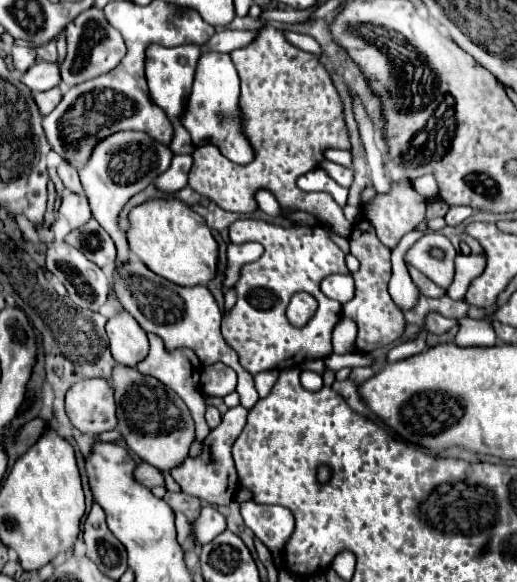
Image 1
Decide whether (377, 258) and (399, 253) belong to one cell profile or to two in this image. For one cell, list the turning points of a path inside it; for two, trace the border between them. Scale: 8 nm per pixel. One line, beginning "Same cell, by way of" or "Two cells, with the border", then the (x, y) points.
Two cells, with the border (391, 251), (392, 275), (388, 284), (388, 292), (393, 298), (393, 303), (404, 312)

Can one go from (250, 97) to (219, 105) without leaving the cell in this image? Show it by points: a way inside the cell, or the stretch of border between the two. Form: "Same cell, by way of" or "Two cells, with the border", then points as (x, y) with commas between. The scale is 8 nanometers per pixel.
Two cells, with the border (254, 153), (252, 152), (251, 143), (248, 142), (247, 136), (242, 132), (242, 126), (240, 126), (240, 77), (231, 59), (231, 54)

